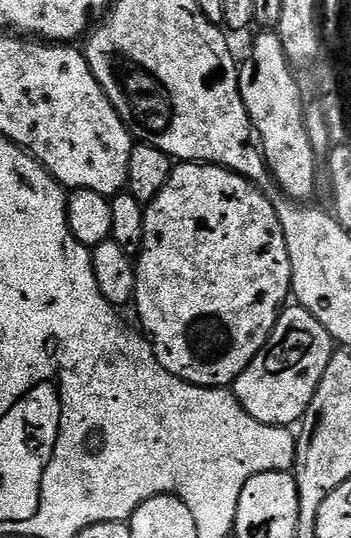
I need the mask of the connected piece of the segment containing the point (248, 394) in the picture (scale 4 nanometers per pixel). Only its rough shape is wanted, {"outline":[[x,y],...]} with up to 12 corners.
{"outline":[[284,306],[235,380],[249,417],[298,424],[332,352],[313,313]]}

